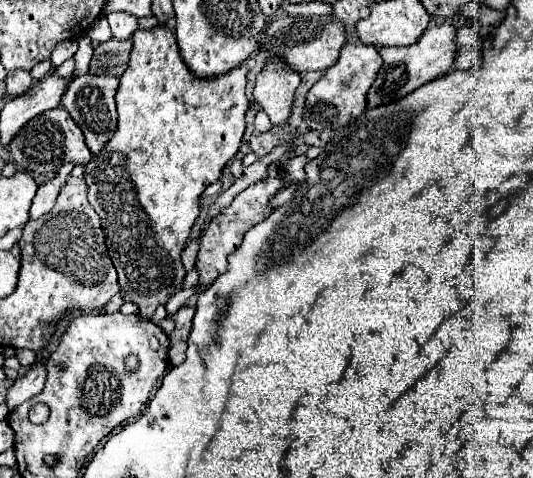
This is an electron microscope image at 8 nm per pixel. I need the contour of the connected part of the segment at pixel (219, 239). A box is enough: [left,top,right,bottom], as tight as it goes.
[196,178,284,290]

